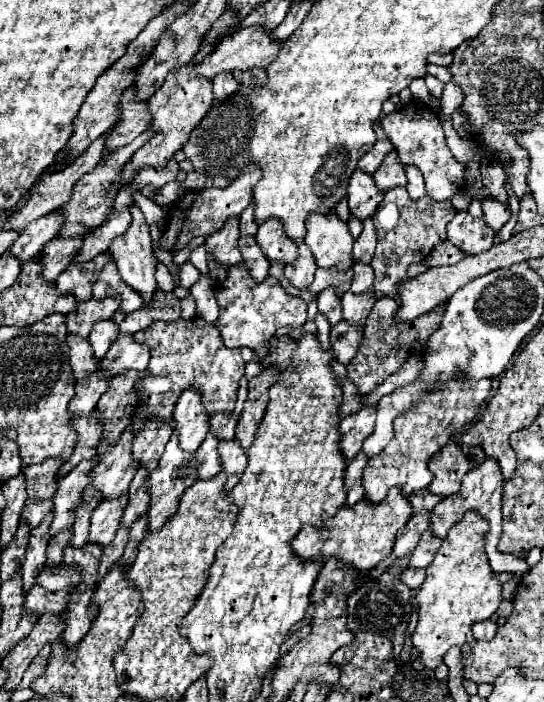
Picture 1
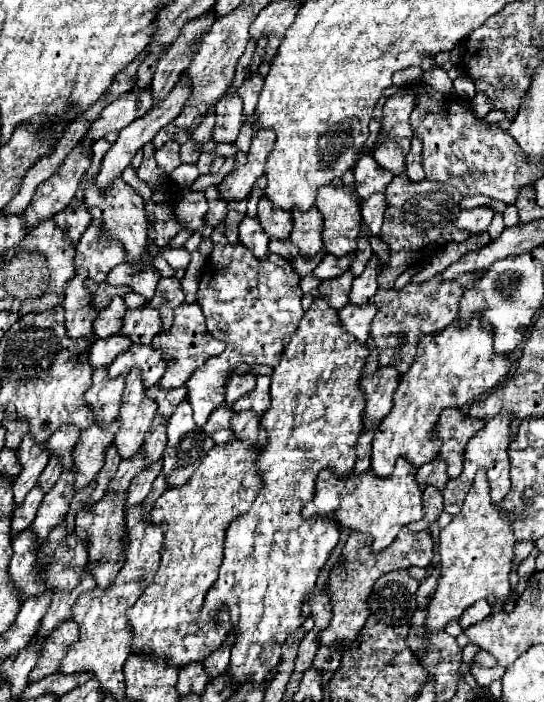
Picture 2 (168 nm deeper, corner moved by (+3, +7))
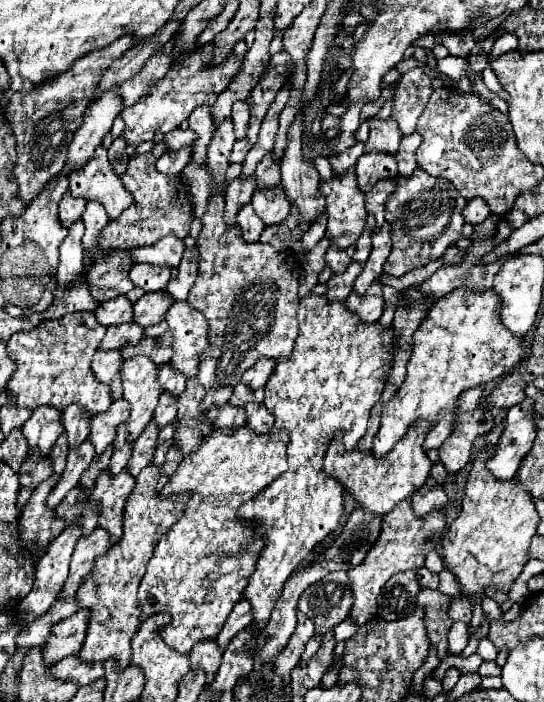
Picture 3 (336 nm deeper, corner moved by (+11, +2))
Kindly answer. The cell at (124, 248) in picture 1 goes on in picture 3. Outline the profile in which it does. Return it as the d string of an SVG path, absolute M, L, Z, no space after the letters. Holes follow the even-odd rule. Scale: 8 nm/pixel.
M103 146L95 150L85 168L71 172L69 192L75 198L83 198L87 202L95 200L103 204L109 220L117 220L121 212L133 204L133 196L125 190L121 178L113 172L113 166L107 160L107 150Z

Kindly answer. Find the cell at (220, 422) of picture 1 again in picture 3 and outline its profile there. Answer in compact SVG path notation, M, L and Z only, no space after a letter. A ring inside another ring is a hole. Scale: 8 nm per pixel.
M259 360L259 362L249 370L249 372L245 372L245 374L243 374L241 382L243 382L245 386L249 384L249 388L253 388L253 386L263 388L263 386L265 386L265 382L269 380L269 376L271 376L273 368L275 368L275 362L271 362L271 360Z

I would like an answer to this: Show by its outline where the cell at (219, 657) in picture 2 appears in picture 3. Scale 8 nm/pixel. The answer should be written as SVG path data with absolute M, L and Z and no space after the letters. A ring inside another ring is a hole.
M239 600L239 602L233 606L233 610L231 610L231 614L229 614L223 630L219 632L219 636L217 636L217 640L215 640L217 646L219 646L219 648L227 646L227 644L231 642L231 638L233 638L235 634L239 634L241 630L245 630L247 626L249 626L249 604L245 604L245 600Z

